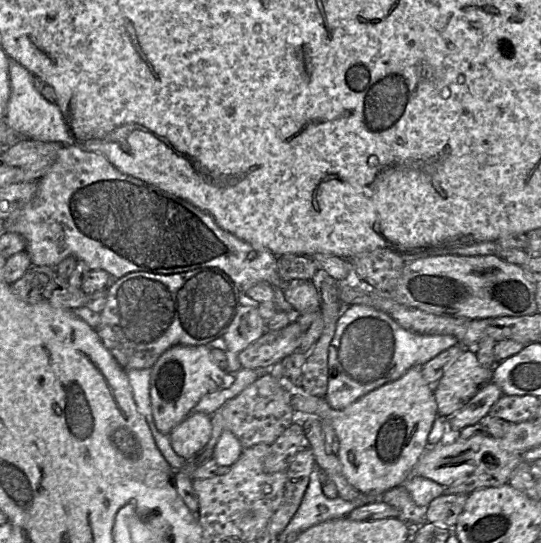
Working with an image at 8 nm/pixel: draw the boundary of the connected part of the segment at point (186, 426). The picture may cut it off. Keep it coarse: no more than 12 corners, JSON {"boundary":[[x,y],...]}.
{"boundary":[[197,412],[169,435],[186,460],[200,453],[212,434],[211,415]]}

